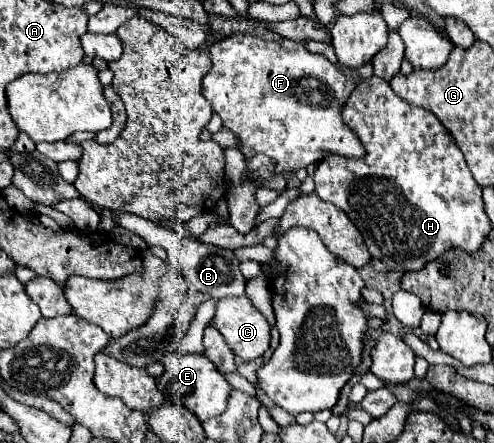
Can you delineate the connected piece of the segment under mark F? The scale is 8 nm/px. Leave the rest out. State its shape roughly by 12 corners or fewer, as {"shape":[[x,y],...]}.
{"shape":[[235,34],[203,96],[275,174],[361,158],[355,82],[303,44]]}

